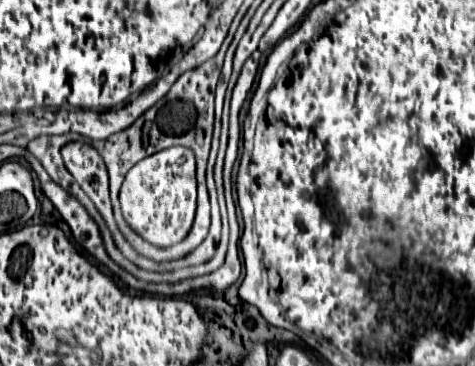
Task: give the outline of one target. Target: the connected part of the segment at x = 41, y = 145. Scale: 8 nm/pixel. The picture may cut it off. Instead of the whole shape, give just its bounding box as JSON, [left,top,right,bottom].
[27,133,103,227]

